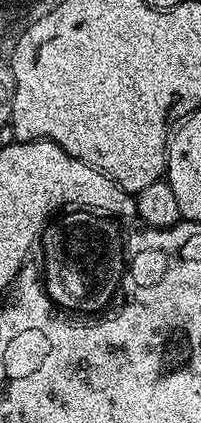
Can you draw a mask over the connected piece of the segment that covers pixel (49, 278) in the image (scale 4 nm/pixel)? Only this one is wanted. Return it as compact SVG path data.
M74 210L61 213L44 227L42 277L45 293L55 305L71 313L92 316L113 301L112 296L115 292L117 295L126 269L126 238L123 233L120 235L120 226L111 216Z

